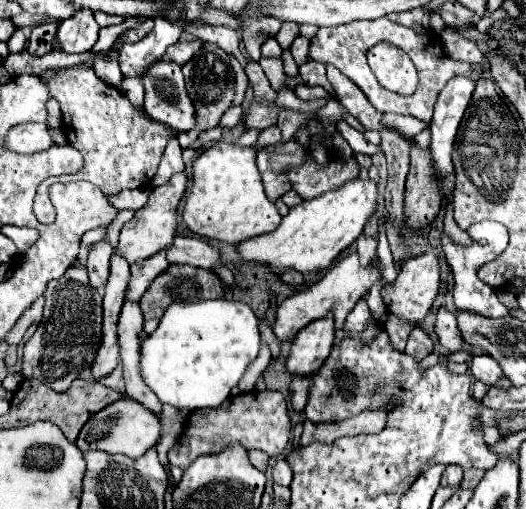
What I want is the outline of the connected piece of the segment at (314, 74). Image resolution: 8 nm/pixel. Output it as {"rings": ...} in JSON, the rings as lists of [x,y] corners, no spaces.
{"rings":[[[308,60],[299,67],[299,73],[306,85],[321,86],[337,99],[337,96],[327,79],[326,66],[323,63]]]}

